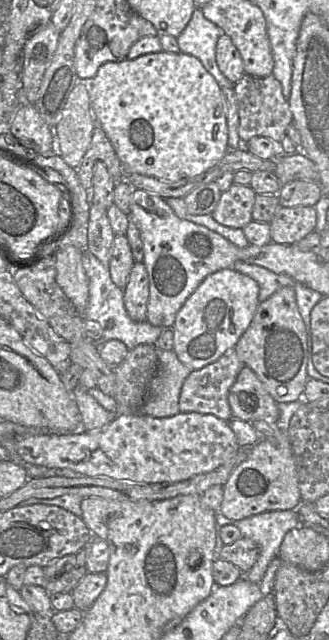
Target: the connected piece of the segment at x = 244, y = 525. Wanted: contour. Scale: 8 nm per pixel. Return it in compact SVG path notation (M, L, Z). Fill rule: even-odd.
M298 507L292 510L268 511L241 520L232 520L216 513L219 527L228 524L236 526L242 536L254 541L260 549L258 560L243 577L255 584L261 582L269 563L279 557L285 535L292 529L303 527L297 510Z

